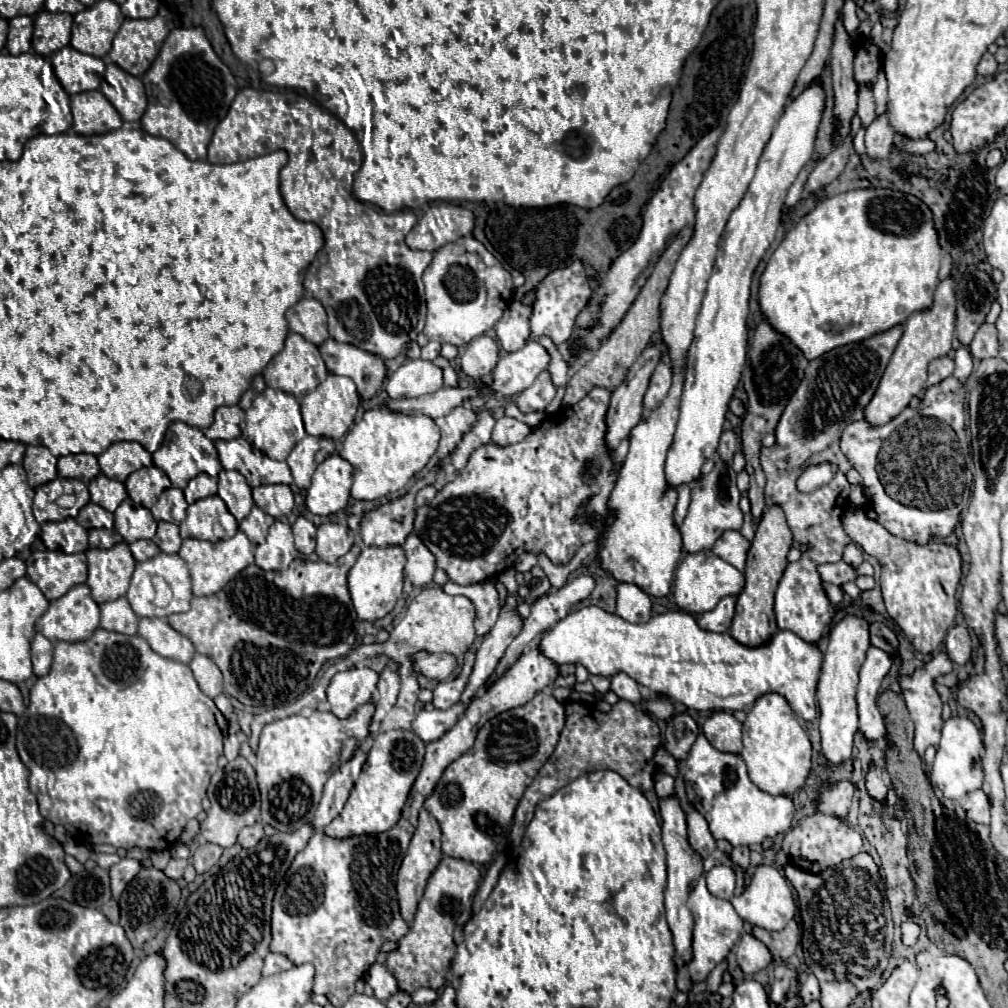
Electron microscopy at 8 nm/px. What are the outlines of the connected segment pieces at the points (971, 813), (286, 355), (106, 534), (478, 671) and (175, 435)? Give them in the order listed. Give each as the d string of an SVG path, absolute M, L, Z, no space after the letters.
M972 791L970 795L966 795L964 799L960 799L962 809L966 811L966 817L972 819L974 823L990 823L990 801L986 797L984 791Z
M290 333L288 339L286 339L284 349L266 365L262 375L264 375L264 381L266 381L268 387L286 391L286 393L294 395L296 399L302 399L308 391L318 387L318 383L325 380L328 373L318 347L314 343L308 343L302 335Z
M90 529L88 535L90 535L90 547L98 547L98 549L108 549L122 541L118 531L114 529Z
M508 597L496 625L490 629L490 633L484 637L482 645L476 651L476 661L474 661L474 669L470 675L470 681L462 693L462 701L470 703L470 699L474 695L478 695L478 691L484 687L486 679L492 675L496 663L502 659L506 647L512 643L512 639L522 631L524 627L524 619L518 613L518 603L514 597Z
M182 421L170 423L162 447L156 453L152 453L152 461L154 461L154 465L158 469L162 469L168 475L170 483L174 487L178 487L178 489L184 489L186 483L192 477L200 475L200 473L208 473L208 475L216 477L220 473L220 469L222 469L214 443L198 427L190 427L190 425L182 423Z

